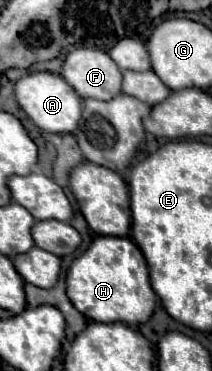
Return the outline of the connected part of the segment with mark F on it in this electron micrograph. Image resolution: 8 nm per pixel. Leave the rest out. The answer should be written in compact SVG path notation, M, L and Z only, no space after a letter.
M77 48L69 52L61 76L81 98L111 100L121 94L121 70L103 50Z

